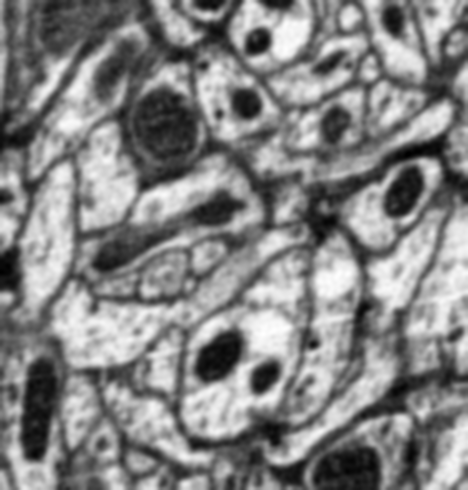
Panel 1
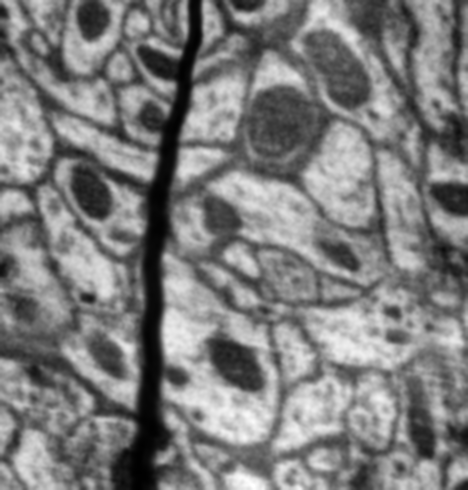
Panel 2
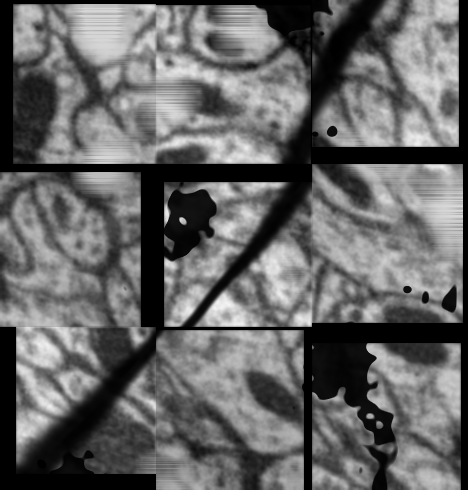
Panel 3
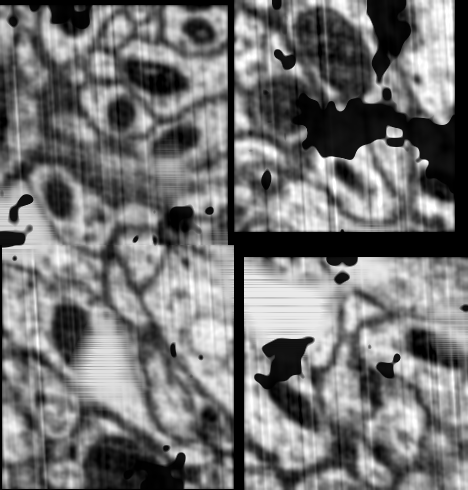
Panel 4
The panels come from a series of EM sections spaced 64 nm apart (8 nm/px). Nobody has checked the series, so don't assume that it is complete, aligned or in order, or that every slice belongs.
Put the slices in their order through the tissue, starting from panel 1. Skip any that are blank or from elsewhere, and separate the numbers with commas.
1, 2, 4, 3

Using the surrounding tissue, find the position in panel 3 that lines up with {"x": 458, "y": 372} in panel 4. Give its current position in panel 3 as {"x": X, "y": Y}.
{"x": 429, "y": 367}

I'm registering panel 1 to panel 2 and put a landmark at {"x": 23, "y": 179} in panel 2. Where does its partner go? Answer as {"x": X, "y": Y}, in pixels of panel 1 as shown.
{"x": 467, "y": 178}

